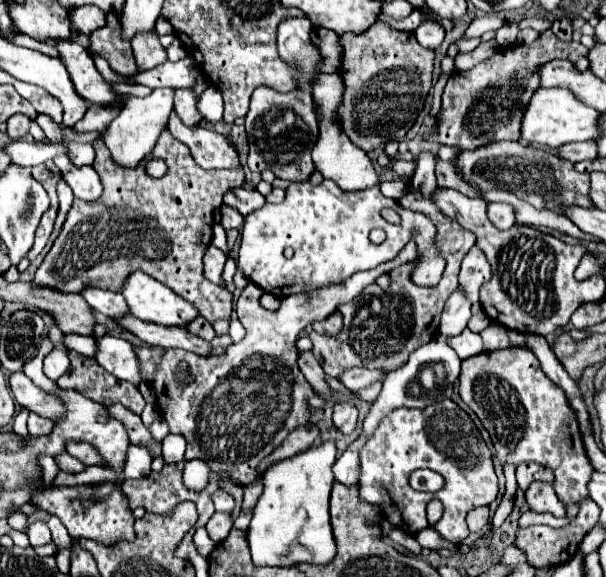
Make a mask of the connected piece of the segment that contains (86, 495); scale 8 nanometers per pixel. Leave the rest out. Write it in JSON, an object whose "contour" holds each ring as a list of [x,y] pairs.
{"contour":[[[99,484],[97,490],[89,490],[89,486],[57,486],[57,488],[45,488],[39,494],[33,496],[33,504],[37,504],[41,510],[55,514],[63,526],[67,528],[69,536],[73,540],[79,538],[91,538],[95,542],[101,542],[103,546],[115,546],[119,542],[133,542],[133,514],[129,506],[125,506],[125,498],[121,498],[119,486]]]}

